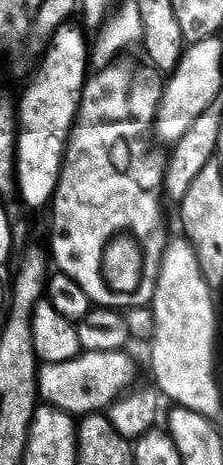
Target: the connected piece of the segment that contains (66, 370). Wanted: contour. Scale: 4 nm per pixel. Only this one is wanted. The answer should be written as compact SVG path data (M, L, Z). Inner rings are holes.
M87 350L75 360L69 360L67 364L42 365L37 379L40 397L56 410L74 416L108 411L109 407L130 389L128 386L137 378L137 366L127 355L125 350L115 352Z

